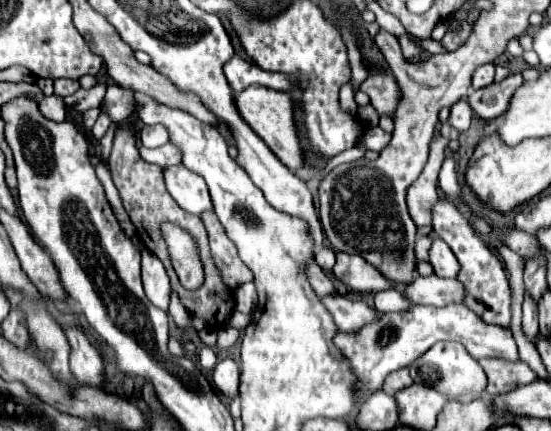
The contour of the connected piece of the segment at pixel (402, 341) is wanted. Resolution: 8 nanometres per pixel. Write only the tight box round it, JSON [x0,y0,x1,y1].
[333,303,517,403]

